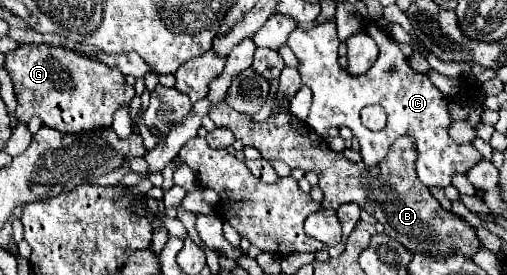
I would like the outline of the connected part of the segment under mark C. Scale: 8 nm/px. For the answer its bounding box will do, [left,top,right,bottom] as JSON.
[289,23,483,187]

